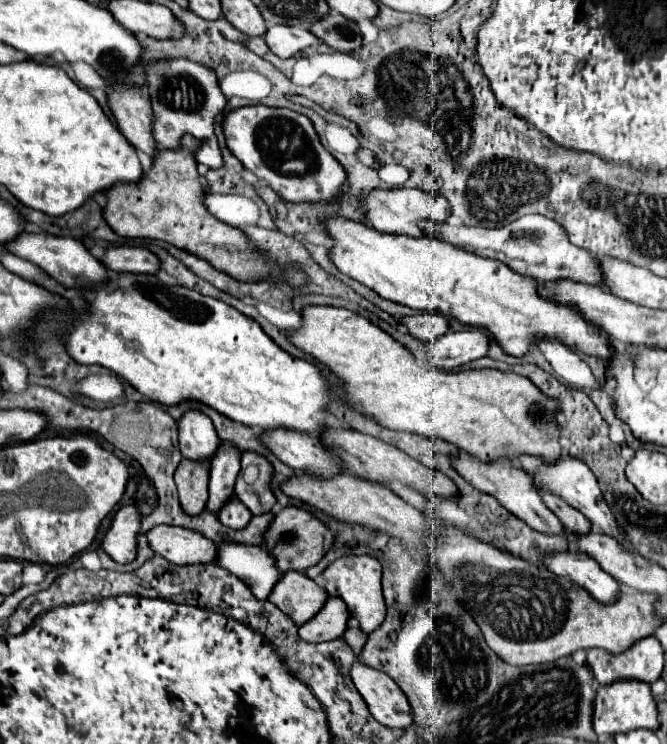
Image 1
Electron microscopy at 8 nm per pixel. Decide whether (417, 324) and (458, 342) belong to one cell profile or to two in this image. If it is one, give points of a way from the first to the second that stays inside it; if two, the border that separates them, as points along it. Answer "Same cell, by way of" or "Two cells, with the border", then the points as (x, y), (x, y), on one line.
Two cells, with the border (429, 345), (433, 345), (438, 339), (440, 339), (440, 337), (445, 336), (445, 334), (451, 330)

